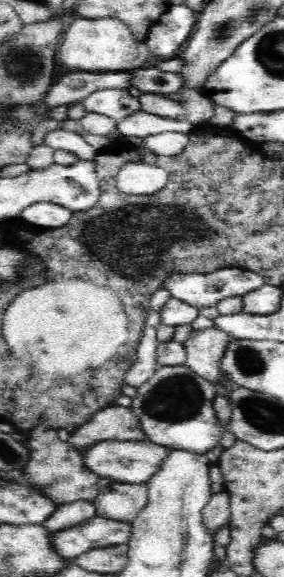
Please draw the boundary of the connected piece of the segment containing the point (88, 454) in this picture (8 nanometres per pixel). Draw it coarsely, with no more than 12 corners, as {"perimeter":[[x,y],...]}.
{"perimeter":[[97,441],[86,467],[122,484],[144,484],[170,448],[142,441]]}

